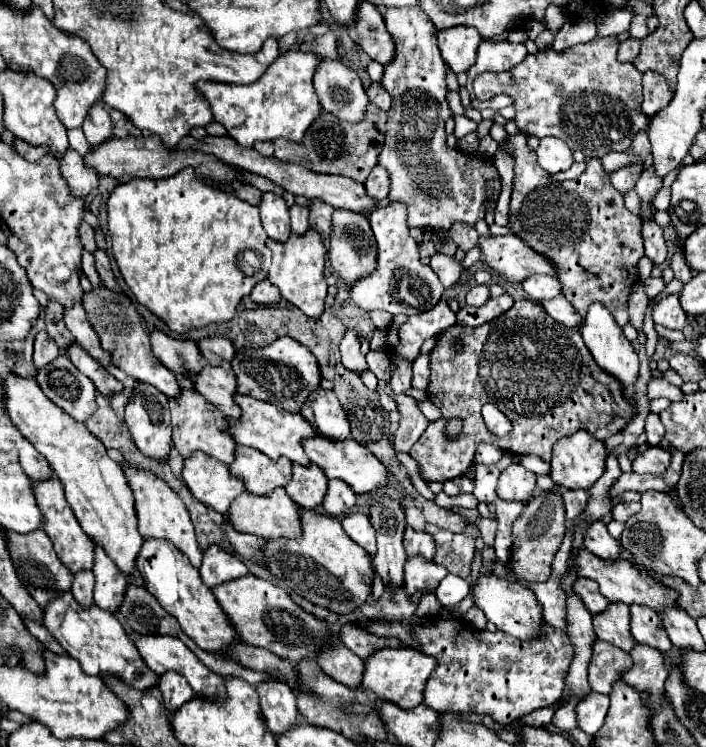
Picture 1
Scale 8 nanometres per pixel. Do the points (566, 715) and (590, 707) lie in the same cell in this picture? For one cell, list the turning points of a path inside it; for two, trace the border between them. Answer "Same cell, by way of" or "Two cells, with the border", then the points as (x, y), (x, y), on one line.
Two cells, with the border (578, 728), (576, 707), (585, 699), (585, 696)

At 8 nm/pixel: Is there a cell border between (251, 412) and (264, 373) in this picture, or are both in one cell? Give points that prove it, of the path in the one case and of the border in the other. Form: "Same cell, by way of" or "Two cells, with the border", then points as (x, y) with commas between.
Two cells, with the border (237, 392), (271, 403), (292, 413), (300, 412)

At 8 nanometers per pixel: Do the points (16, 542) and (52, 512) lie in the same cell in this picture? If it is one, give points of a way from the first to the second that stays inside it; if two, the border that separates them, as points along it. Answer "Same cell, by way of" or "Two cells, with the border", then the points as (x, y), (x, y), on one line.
Two cells, with the border (42, 528), (52, 540), (60, 561), (73, 574)

